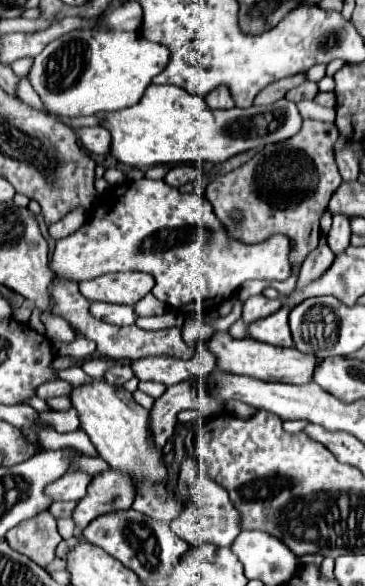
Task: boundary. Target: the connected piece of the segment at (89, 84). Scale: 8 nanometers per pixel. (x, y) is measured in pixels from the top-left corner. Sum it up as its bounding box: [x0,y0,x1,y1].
[29,29,169,116]

